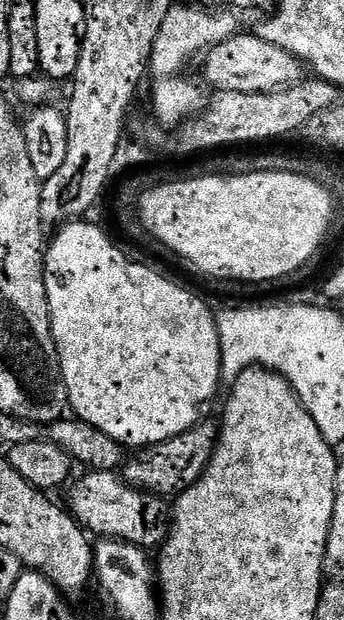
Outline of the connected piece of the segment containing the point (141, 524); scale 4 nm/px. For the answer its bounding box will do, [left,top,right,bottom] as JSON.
[67,471,163,549]

